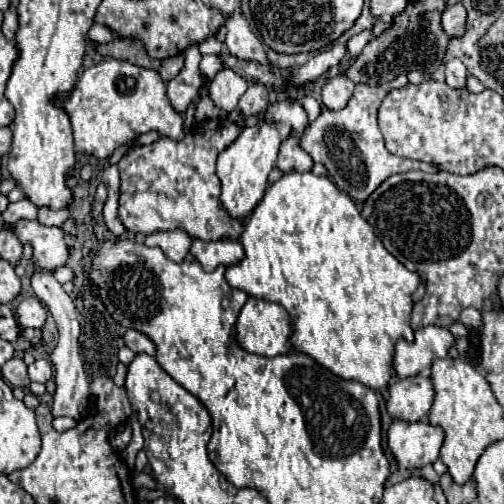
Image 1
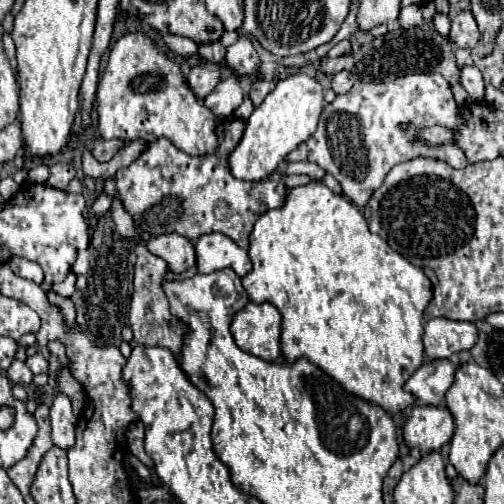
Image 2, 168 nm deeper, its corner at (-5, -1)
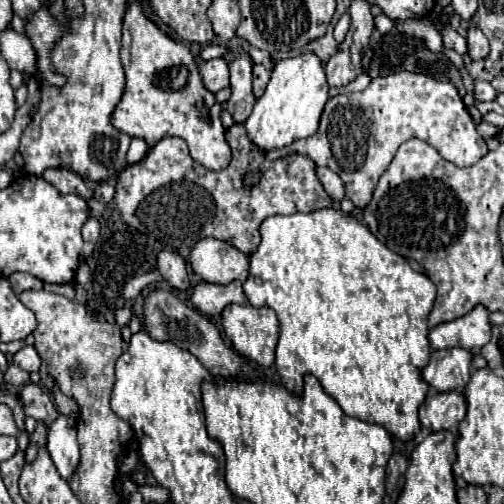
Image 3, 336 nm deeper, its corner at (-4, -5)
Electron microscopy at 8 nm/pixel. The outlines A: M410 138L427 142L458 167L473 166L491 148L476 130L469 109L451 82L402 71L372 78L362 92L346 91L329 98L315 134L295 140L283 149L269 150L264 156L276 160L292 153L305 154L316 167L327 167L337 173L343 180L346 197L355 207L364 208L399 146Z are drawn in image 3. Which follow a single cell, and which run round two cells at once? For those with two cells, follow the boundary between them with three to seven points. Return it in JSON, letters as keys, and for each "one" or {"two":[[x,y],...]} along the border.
{"A":"one"}

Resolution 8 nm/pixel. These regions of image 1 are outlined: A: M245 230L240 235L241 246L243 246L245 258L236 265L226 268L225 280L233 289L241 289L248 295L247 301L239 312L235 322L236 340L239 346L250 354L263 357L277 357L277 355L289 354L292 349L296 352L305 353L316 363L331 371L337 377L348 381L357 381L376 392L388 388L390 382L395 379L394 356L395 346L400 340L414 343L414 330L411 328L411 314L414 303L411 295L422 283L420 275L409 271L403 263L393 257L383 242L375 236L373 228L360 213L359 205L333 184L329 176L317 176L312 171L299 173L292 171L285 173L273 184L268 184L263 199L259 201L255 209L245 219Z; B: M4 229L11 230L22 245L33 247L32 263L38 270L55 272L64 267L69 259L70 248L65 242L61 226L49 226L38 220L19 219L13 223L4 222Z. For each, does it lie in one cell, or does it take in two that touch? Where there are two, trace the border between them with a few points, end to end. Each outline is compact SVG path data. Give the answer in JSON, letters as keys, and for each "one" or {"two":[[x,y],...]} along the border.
{"A":{"two":[[248,296],[271,300],[278,303],[284,309],[291,322],[288,341],[293,348]]},"B":"one"}

